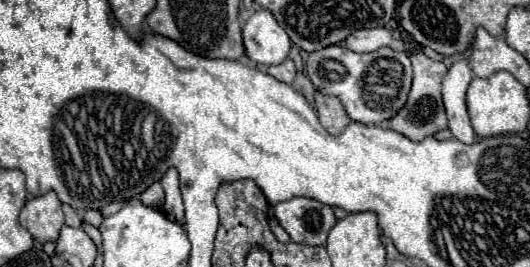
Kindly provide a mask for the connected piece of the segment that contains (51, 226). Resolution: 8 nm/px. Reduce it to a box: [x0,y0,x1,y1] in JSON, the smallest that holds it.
[19,192,63,242]

